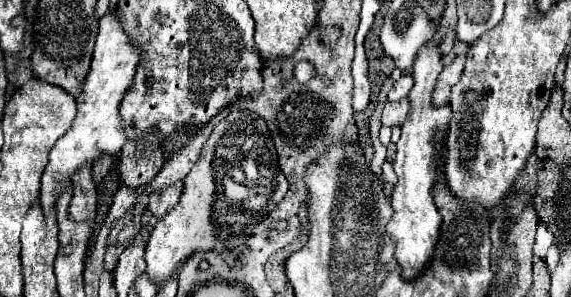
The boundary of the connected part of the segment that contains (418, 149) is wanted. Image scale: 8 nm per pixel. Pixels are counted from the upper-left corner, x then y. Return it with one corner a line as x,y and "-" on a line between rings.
439,28
437,38
433,42
429,42
429,46
419,50
417,62
413,64
415,86
409,92
411,114
401,126
401,138
397,142
397,158
393,162
399,182
395,184
395,190
391,196
391,206
395,212
389,222
389,234
397,242
395,258
401,264
403,276
407,280
415,278
415,274
419,274
429,264
429,258
433,254
433,248
435,248
435,242
439,236
439,226
441,226
441,214
437,212
433,196
431,196
431,188
433,188
435,176
437,176
433,156
439,150
435,146
435,142
445,140
447,128
449,128
449,118
451,118
449,106
443,106
443,108
431,106
431,92
435,88
437,76
443,70
441,52
439,52
441,36
443,36
443,30

